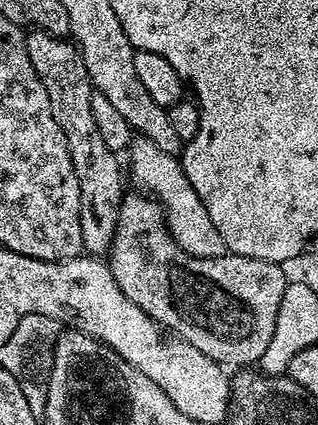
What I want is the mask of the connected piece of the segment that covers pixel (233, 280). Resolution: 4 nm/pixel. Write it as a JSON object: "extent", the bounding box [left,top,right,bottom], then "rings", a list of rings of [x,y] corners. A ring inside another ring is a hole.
{"extent":[109,193,289,368],"rings":[[[124,193],[109,251],[117,288],[162,329],[184,338],[220,366],[249,368],[258,363],[265,348],[269,348],[269,340],[273,340],[277,308],[281,308],[281,296],[285,296],[289,278],[283,275],[284,267],[230,252],[220,258],[189,256],[176,242],[165,240],[158,202],[134,193]]]}

